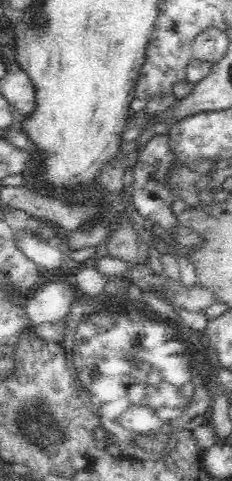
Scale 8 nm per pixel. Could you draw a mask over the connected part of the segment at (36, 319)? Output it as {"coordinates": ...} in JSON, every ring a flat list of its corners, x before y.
{"coordinates":[[64,281,43,284,24,303,32,326,41,323,58,323,68,313,69,307,83,296]]}

